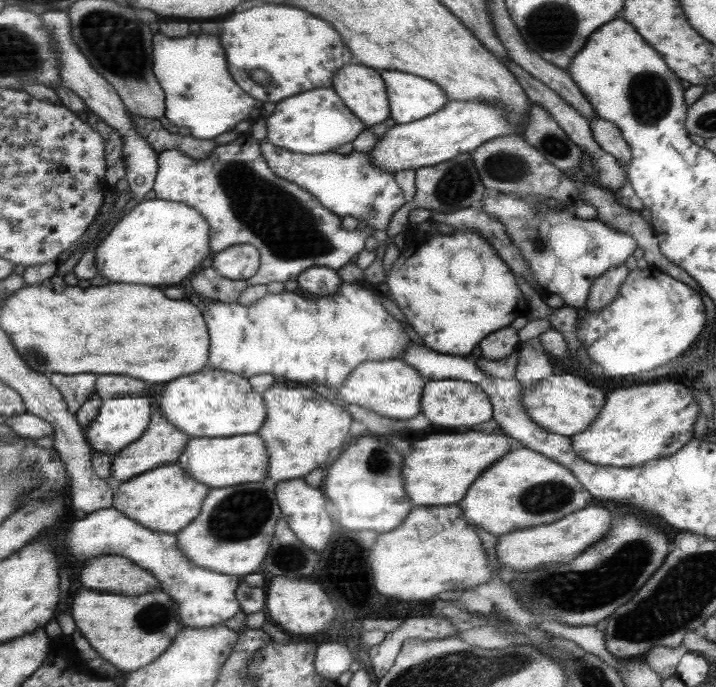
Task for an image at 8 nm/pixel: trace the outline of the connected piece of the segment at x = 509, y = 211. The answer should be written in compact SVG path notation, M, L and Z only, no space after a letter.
M506 194L485 196L482 211L505 226L506 234L524 256L536 280L533 291L557 294L564 304L577 309L585 308L595 280L608 269L624 265L622 262L636 250L634 238L623 231L616 231L598 220L580 220L569 210L548 209L541 214L527 198Z

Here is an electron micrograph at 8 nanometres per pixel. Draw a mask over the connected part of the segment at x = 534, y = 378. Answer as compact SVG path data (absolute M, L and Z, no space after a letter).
M540 337L520 342L519 348L515 379L522 383L523 389L530 389L532 385L538 385L540 381L552 376L552 364L550 358L544 354Z

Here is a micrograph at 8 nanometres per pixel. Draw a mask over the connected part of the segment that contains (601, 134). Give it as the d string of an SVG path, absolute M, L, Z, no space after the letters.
M598 116L592 118L589 122L594 140L600 145L600 148L607 154L614 156L616 161L629 165L631 162L630 145L624 140L616 124L612 124L612 122Z

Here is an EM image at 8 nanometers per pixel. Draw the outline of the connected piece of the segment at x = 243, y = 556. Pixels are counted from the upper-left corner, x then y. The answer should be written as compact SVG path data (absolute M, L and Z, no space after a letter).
M269 478L262 482L244 483L226 488L211 488L203 502L202 512L187 528L178 532L179 546L196 566L219 571L220 574L247 576L258 572L267 560L276 522L282 514L274 496L274 482Z

